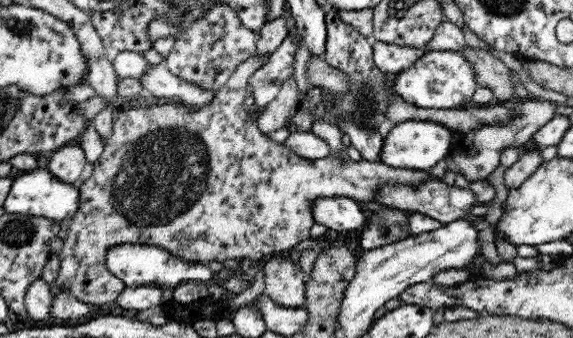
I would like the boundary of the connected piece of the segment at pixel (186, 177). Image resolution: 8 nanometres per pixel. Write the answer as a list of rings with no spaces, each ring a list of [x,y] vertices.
[[[271,53],[267,55],[253,54],[249,59],[246,59],[235,71],[234,74],[227,80],[227,83],[215,90],[215,97],[213,101],[209,101],[205,107],[201,109],[194,109],[193,107],[180,105],[180,104],[163,104],[153,105],[144,108],[129,109],[128,111],[119,111],[116,113],[115,120],[112,125],[111,135],[106,139],[106,145],[100,158],[94,163],[95,170],[90,179],[83,183],[78,184],[80,190],[80,203],[79,210],[73,215],[71,224],[67,233],[67,237],[63,240],[63,250],[58,255],[61,260],[59,275],[57,279],[52,283],[51,293],[57,295],[59,291],[64,289],[68,291],[69,295],[78,299],[82,303],[89,303],[97,307],[116,301],[119,294],[125,289],[123,280],[116,278],[115,275],[111,274],[111,270],[107,268],[107,253],[111,247],[126,244],[140,244],[156,246],[165,249],[169,254],[182,259],[183,261],[191,261],[197,263],[208,264],[210,261],[227,261],[227,259],[250,259],[252,262],[262,262],[267,257],[279,256],[288,254],[292,249],[299,243],[305,240],[311,239],[311,229],[315,224],[312,207],[320,200],[326,198],[335,198],[344,196],[347,198],[355,199],[359,202],[373,202],[376,197],[376,191],[379,190],[380,186],[421,186],[428,180],[443,181],[447,171],[454,171],[456,174],[461,175],[470,183],[487,180],[488,177],[497,169],[501,161],[501,154],[503,149],[507,147],[517,147],[524,149],[529,145],[533,134],[541,129],[553,116],[554,107],[557,105],[555,102],[542,99],[534,99],[530,97],[526,102],[517,103],[513,105],[512,113],[516,115],[512,120],[505,122],[504,124],[485,124],[479,126],[477,129],[469,130],[467,133],[456,133],[451,143],[448,154],[439,163],[435,164],[435,167],[427,171],[413,171],[411,169],[401,169],[399,167],[389,167],[383,162],[370,162],[367,160],[352,161],[351,159],[339,159],[338,157],[329,156],[321,159],[305,159],[299,157],[294,151],[291,151],[289,147],[285,147],[282,143],[275,143],[271,141],[259,128],[255,125],[254,121],[250,119],[248,113],[248,103],[250,100],[247,98],[247,85],[249,85],[249,79],[261,65],[265,65],[269,61]]]

